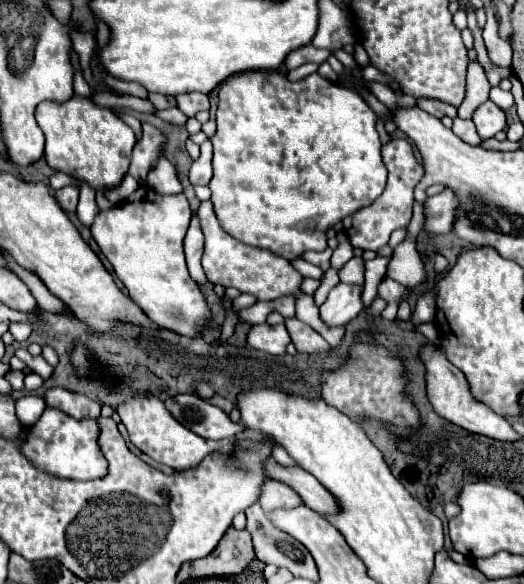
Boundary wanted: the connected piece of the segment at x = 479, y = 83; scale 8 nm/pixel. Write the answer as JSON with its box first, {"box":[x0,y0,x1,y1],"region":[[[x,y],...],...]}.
{"box":[457,59,491,119],"region":[[[477,59],[471,61],[469,71],[467,71],[467,95],[465,95],[465,101],[461,103],[461,107],[457,109],[459,117],[471,119],[473,111],[489,99],[489,89],[491,89],[491,85],[485,77],[483,67],[479,65]]]}

